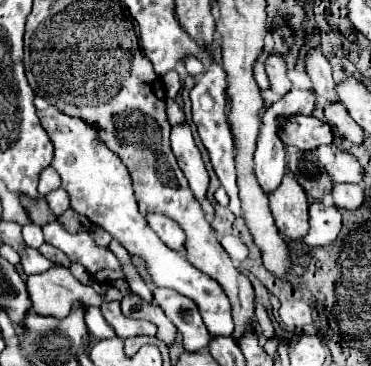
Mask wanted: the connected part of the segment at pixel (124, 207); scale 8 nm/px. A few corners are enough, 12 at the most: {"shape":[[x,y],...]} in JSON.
{"shape":[[43,97],[37,117],[71,209],[141,255],[157,287],[233,333],[221,285],[147,227],[131,177],[97,129]]}

